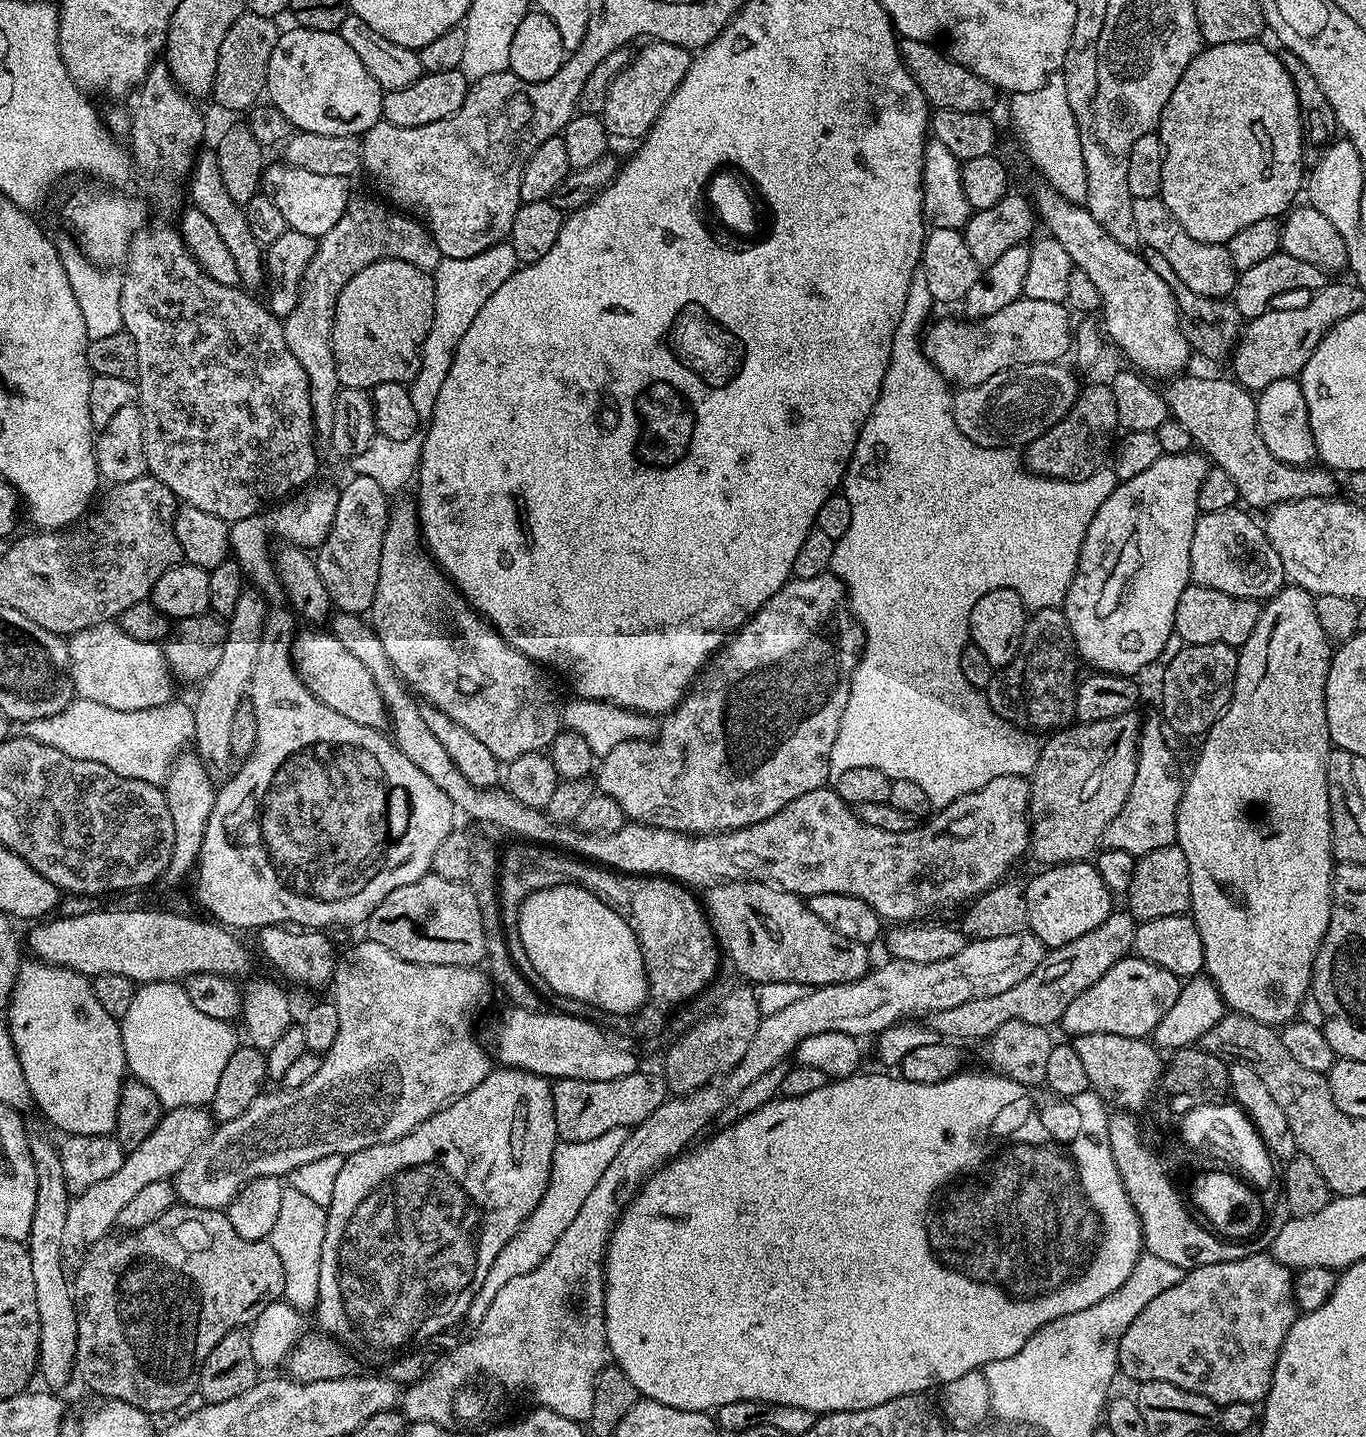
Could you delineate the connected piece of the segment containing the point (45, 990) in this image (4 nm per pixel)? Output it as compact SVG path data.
M28 958L21 963L18 970L18 978L14 982L12 998L7 1005L6 1019L8 1032L12 1035L12 1041L18 1054L18 1062L22 1066L22 1074L28 1083L28 1089L32 1095L35 1107L40 1107L40 1112L56 1128L61 1128L61 1133L69 1136L86 1134L87 1136L110 1136L116 1131L116 1119L118 1118L118 1098L126 1079L126 1065L124 1062L124 1047L122 1046L122 1034L120 1033L120 1020L112 1017L102 1008L101 1002L95 997L93 981L87 976L81 976L73 968L60 968L56 964L45 964L43 960Z

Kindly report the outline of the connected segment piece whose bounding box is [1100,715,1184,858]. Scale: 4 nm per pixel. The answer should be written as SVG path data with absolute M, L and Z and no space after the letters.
M1159 715L1141 723L1134 786L1130 786L1126 806L1118 810L1118 818L1102 834L1100 843L1104 848L1126 850L1126 854L1139 858L1150 854L1150 850L1162 850L1162 846L1176 843L1176 815L1184 784L1182 776L1176 773L1176 756L1168 749L1164 732L1166 728Z

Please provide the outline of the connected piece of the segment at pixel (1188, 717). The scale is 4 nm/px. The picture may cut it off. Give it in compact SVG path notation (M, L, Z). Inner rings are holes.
M1206 642L1205 644L1184 644L1172 656L1172 661L1164 668L1164 681L1160 684L1160 704L1164 707L1162 720L1169 729L1172 728L1180 736L1203 737L1214 721L1228 708L1234 690L1236 671L1238 670L1239 651L1222 642Z

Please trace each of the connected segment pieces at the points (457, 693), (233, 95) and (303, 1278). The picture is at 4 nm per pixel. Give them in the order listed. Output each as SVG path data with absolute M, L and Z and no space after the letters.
M411 499L400 500L397 504L395 501L388 513L386 534L382 538L382 562L378 570L378 590L374 594L370 623L376 629L376 637L382 642L386 655L389 656L390 662L394 666L394 670L400 675L401 680L404 681L408 688L417 697L422 698L422 696L425 696L423 699L427 703L433 704L438 710L442 710L442 714L450 714L450 718L454 718L454 722L458 722L460 726L466 726L466 730L470 730L470 734L474 734L474 738L480 739L490 749L490 754L496 756L497 760L507 762L514 758L522 758L522 754L545 751L551 745L552 739L561 732L562 704L561 701L556 701L556 692L552 689L551 682L548 681L549 673L541 665L535 664L530 658L526 658L526 654L511 648L502 639L500 633L456 589L456 585L452 583L448 573L442 571L439 564L428 555L427 551L422 547L420 518L416 514L416 505Z
M245 11L227 31L222 46L219 47L215 82L211 90L212 98L215 98L222 107L244 112L265 95L268 87L270 54L274 54L276 40L282 34L281 29L276 29L276 23L271 16L259 16Z
M285 1187L282 1192L281 1209L269 1236L274 1250L278 1251L284 1272L285 1303L299 1312L313 1311L318 1296L318 1281L321 1274L322 1243L325 1237L327 1209L318 1206L298 1190Z

